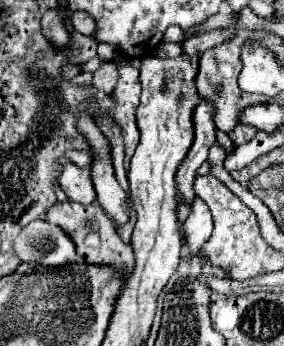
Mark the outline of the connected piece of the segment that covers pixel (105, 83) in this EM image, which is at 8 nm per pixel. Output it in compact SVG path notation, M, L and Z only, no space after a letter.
M105 62L101 64L101 68L93 72L93 86L107 94L115 88L115 82L117 82L117 66L113 62Z

